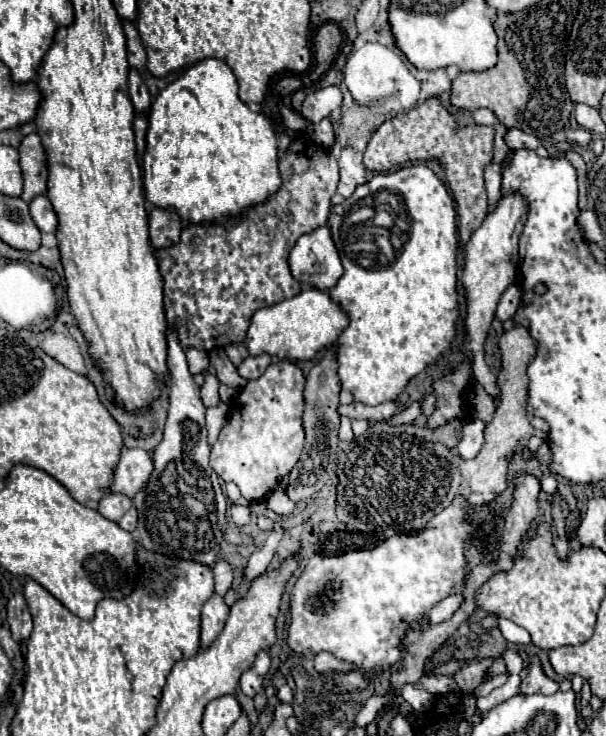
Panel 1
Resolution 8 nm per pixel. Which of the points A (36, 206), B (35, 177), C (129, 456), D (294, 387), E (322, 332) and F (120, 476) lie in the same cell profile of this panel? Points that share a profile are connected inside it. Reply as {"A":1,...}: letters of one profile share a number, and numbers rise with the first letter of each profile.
{"A":1,"B":2,"C":3,"D":4,"E":5,"F":3}

